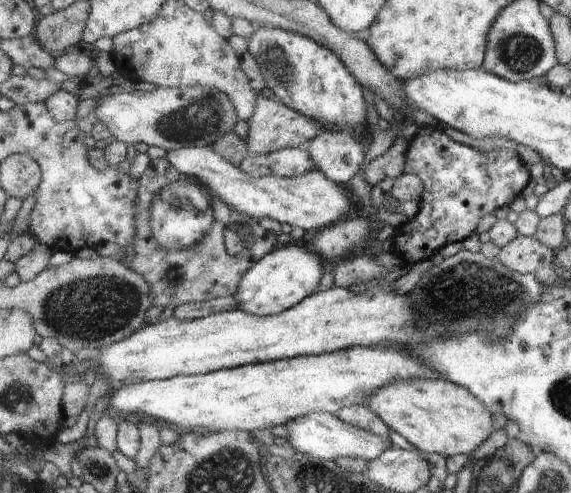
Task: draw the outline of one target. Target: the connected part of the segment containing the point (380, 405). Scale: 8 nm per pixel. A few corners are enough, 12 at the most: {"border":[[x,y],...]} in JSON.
{"border":[[394,380],[368,407],[418,450],[474,452],[492,414],[447,380]]}

